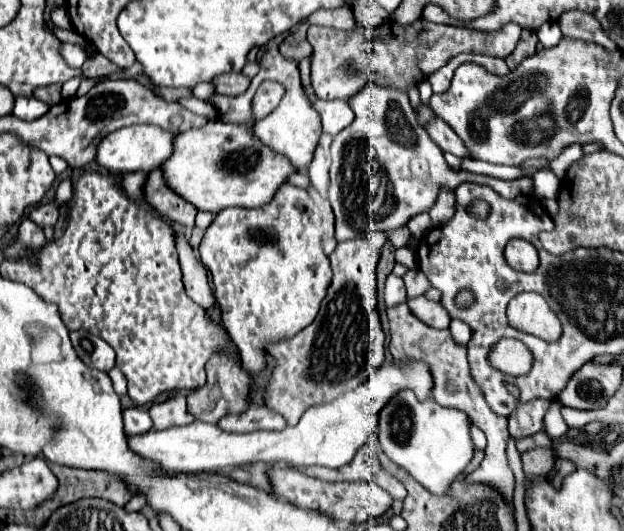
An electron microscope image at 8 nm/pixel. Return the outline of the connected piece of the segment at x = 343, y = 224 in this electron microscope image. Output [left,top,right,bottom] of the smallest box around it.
[329,85,532,241]

